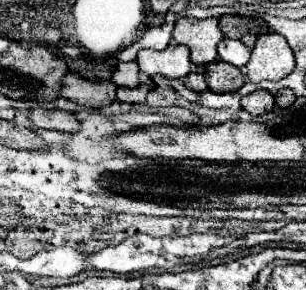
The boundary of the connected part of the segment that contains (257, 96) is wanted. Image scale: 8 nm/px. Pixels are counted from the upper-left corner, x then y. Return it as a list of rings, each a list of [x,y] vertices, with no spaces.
[[[255,91],[241,99],[241,107],[251,115],[263,115],[275,107],[275,101],[269,91]]]

